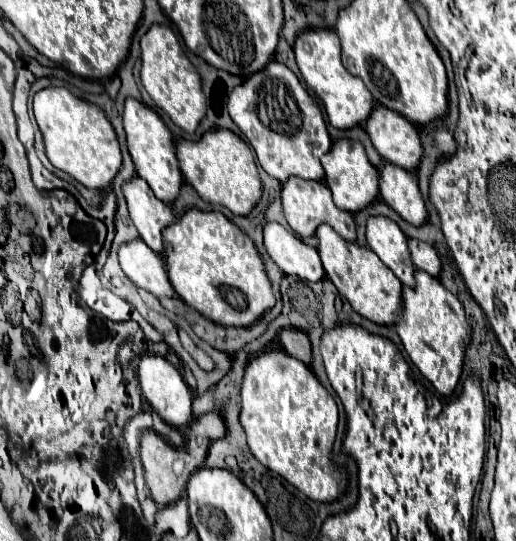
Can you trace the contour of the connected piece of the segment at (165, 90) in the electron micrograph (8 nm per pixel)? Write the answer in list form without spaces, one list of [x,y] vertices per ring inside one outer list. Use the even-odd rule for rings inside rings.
[[[153,25],[141,37],[141,81],[151,99],[187,133],[195,133],[199,121],[205,117],[205,95],[201,89],[201,75],[185,57],[175,33],[167,25]]]

